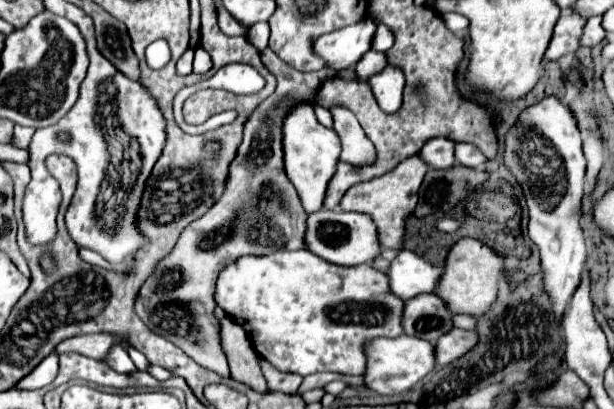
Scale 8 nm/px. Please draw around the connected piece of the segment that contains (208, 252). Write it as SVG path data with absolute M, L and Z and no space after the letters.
M269 47L261 51L261 61L277 77L277 89L245 123L245 137L237 157L229 165L223 195L201 219L195 219L183 229L171 253L157 263L153 275L141 285L135 299L135 313L151 331L181 347L201 367L225 377L229 377L229 365L219 345L217 325L223 311L213 303L217 273L221 267L243 255L269 255L305 247L303 235L307 213L283 169L281 119L293 103L305 101L317 105L317 75L321 75L321 71L301 73L281 61Z

